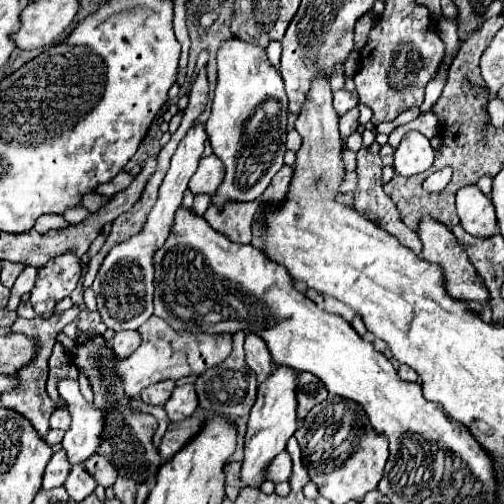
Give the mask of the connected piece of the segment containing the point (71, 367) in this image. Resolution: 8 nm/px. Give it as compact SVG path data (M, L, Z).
M56 343L54 349L52 349L52 355L48 359L48 371L50 371L48 373L48 383L46 383L48 395L54 403L58 403L58 399L60 399L60 395L56 391L58 379L62 379L62 377L78 379L78 367L72 363L72 357L64 351L64 347L60 343Z

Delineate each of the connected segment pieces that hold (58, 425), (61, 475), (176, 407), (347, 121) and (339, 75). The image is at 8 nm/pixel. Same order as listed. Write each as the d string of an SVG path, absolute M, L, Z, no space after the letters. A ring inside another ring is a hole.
M66 407L64 409L54 409L54 413L50 417L50 427L52 429L64 429L64 431L70 427L70 413L68 413Z
M58 451L52 455L48 467L46 467L46 473L44 473L44 483L42 487L44 489L54 489L58 485L64 485L66 481L66 475L70 473L70 461L66 459L66 453L64 451Z
M180 385L174 389L172 397L164 403L164 409L170 417L170 421L182 421L186 417L190 417L198 407L198 399L196 399L196 391L194 385Z
M354 107L344 117L340 117L340 133L344 139L358 129L358 115L360 115L360 111L358 111L358 107Z
M338 63L338 65L334 67L332 77L330 77L330 85L332 85L332 91L344 87L344 65L342 65L342 63Z

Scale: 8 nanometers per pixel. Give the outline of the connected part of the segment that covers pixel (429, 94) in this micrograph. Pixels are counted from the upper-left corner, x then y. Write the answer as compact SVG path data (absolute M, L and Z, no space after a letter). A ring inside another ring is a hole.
M438 75L436 79L432 79L425 88L424 102L420 106L421 113L426 113L431 110L432 106L440 97L442 89L444 89L444 83L446 83L446 75Z

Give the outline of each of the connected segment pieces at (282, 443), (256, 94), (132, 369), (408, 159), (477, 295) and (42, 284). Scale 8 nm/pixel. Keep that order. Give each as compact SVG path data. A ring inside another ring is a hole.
M276 365L276 371L272 371L272 375L268 375L268 379L264 379L258 385L258 399L250 411L248 429L244 437L246 445L244 445L244 463L242 463L242 483L246 487L260 487L266 467L278 453L286 449L286 441L298 429L296 385L298 385L298 371L282 365ZM252 471L258 471L258 475L252 475Z
M238 37L228 39L218 49L218 85L212 101L210 119L206 123L208 141L212 145L212 153L224 163L226 175L220 187L214 191L210 203L222 211L226 203L246 203L258 201L276 175L276 171L284 165L286 153L286 113L288 113L288 97L284 93L284 81L280 73L270 65L266 51L256 43L246 43ZM266 103L278 103L276 121L268 123L266 119L260 127L250 127L256 111Z
M150 317L142 327L138 327L142 337L140 347L126 359L122 359L114 373L122 379L124 395L128 399L136 399L142 389L162 379L182 379L188 375L200 375L202 371L222 363L232 353L232 337L230 335L190 335L190 331L174 331L164 319Z
M408 131L400 147L396 149L394 157L396 157L396 163L392 165L394 171L402 177L410 177L432 167L434 149L420 131Z
M424 217L418 223L418 237L422 241L422 259L428 263L438 263L442 267L444 273L444 287L448 291L450 297L454 299L468 299L468 301L480 301L482 305L488 305L488 291L482 283L482 279L478 277L478 273L474 271L474 265L470 265L464 247L456 241L456 237L452 235L452 231L438 223L432 217Z
M72 251L50 259L44 267L38 269L36 285L30 297L34 311L38 315L52 313L54 305L76 289L80 275L82 275L82 263Z

